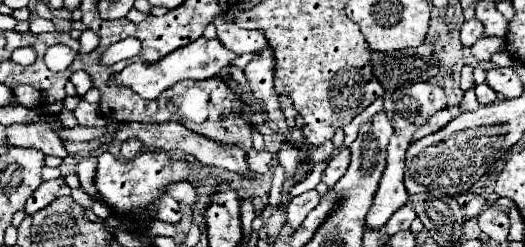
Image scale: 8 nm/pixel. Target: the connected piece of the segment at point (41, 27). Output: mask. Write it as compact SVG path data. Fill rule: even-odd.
M36 17L36 19L30 21L30 33L40 35L40 33L50 33L50 31L56 31L52 21L46 21L46 19L40 19L40 17Z

